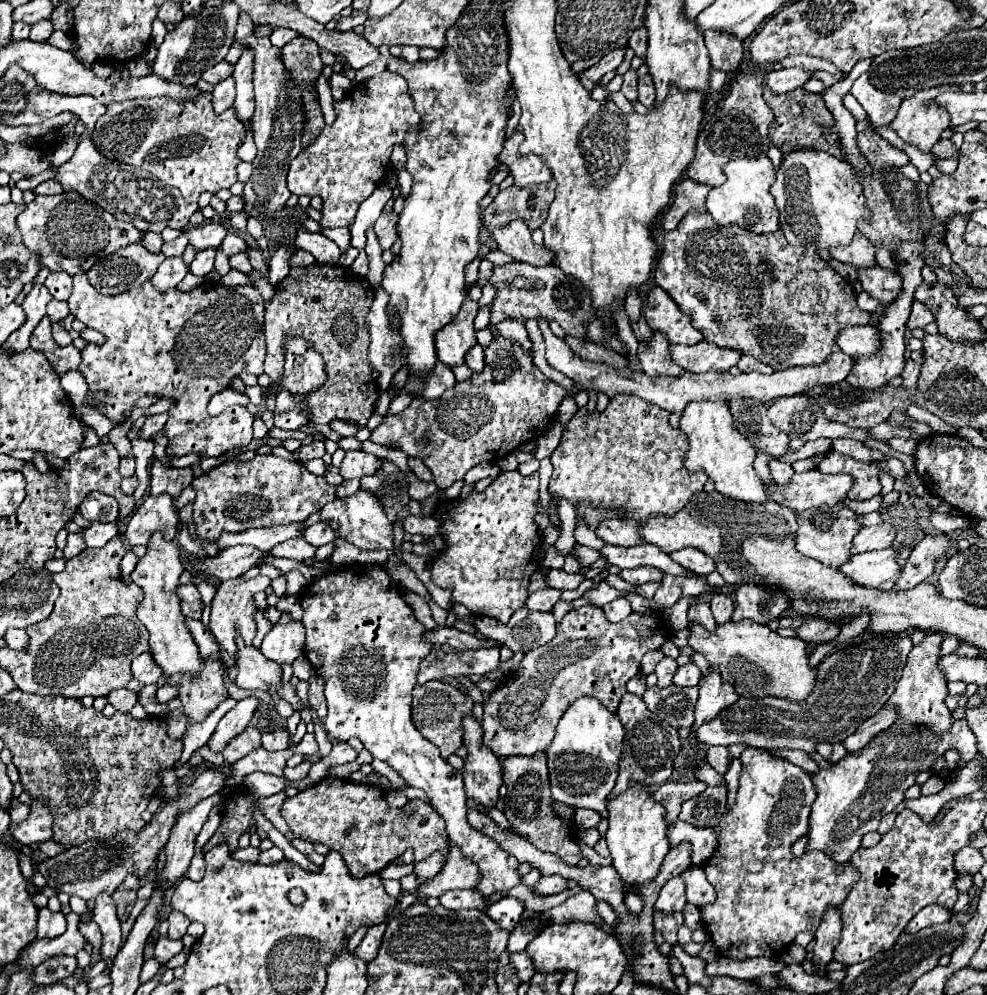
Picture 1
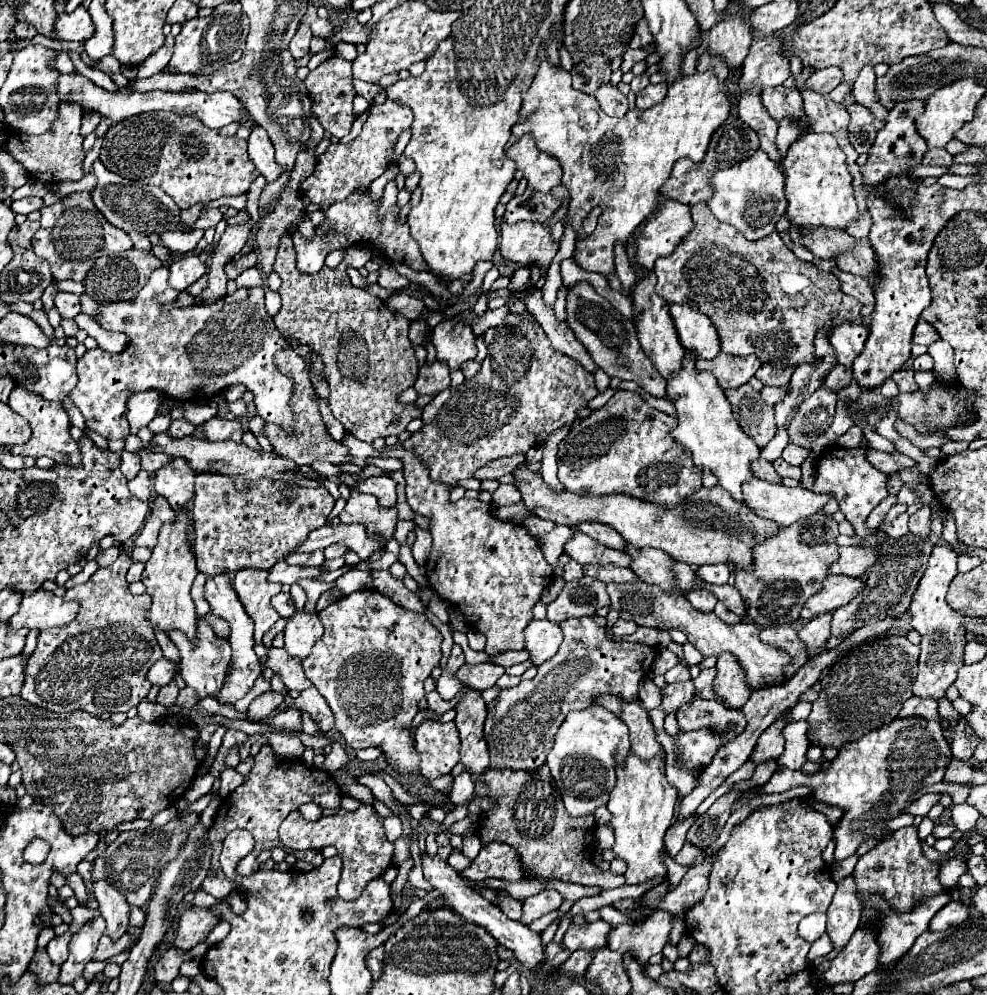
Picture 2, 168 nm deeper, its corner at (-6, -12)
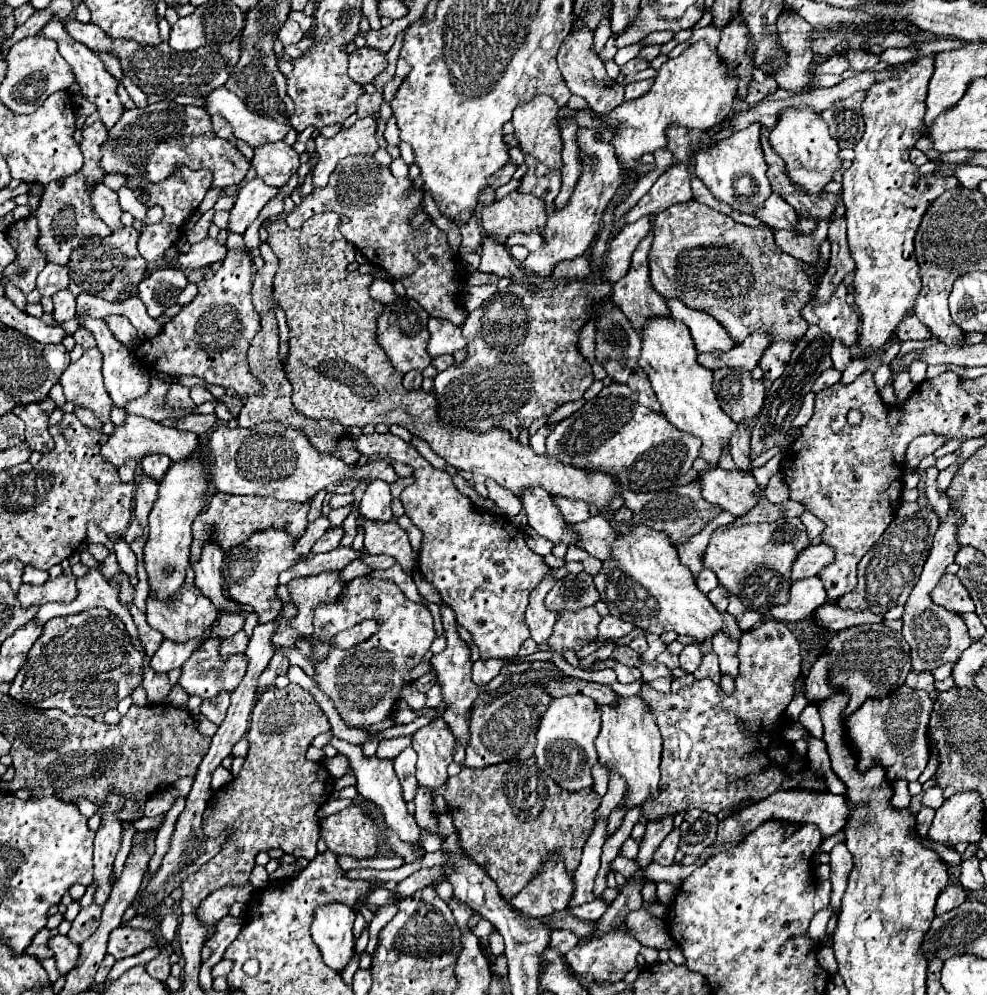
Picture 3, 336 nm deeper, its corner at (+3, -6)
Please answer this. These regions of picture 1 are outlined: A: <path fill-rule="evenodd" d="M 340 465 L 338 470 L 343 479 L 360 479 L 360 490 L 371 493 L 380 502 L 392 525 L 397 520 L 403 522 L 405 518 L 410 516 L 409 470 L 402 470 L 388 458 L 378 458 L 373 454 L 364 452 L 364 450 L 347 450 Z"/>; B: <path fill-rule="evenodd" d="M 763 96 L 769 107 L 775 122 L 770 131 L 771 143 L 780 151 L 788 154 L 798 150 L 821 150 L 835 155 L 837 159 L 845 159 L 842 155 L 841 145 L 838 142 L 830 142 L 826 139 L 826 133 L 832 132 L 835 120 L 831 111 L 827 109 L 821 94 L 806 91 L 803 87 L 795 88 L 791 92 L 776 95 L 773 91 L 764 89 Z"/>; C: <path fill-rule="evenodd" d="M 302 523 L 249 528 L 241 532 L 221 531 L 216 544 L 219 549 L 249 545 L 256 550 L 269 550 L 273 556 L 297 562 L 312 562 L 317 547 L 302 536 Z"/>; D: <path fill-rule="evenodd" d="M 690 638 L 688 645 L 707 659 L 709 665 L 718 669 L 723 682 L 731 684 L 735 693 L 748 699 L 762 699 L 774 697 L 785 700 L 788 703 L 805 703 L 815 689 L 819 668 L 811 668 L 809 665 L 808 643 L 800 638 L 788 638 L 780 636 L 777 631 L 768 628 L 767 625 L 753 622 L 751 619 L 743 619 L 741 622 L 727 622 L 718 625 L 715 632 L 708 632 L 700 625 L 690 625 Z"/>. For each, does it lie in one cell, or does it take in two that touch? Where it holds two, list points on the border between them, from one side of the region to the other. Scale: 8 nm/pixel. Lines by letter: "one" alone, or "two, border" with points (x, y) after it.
A: two, border (378, 458), (379, 466), (360, 479)
B: one
C: two, border (301, 535), (280, 541), (270, 550)
D: one

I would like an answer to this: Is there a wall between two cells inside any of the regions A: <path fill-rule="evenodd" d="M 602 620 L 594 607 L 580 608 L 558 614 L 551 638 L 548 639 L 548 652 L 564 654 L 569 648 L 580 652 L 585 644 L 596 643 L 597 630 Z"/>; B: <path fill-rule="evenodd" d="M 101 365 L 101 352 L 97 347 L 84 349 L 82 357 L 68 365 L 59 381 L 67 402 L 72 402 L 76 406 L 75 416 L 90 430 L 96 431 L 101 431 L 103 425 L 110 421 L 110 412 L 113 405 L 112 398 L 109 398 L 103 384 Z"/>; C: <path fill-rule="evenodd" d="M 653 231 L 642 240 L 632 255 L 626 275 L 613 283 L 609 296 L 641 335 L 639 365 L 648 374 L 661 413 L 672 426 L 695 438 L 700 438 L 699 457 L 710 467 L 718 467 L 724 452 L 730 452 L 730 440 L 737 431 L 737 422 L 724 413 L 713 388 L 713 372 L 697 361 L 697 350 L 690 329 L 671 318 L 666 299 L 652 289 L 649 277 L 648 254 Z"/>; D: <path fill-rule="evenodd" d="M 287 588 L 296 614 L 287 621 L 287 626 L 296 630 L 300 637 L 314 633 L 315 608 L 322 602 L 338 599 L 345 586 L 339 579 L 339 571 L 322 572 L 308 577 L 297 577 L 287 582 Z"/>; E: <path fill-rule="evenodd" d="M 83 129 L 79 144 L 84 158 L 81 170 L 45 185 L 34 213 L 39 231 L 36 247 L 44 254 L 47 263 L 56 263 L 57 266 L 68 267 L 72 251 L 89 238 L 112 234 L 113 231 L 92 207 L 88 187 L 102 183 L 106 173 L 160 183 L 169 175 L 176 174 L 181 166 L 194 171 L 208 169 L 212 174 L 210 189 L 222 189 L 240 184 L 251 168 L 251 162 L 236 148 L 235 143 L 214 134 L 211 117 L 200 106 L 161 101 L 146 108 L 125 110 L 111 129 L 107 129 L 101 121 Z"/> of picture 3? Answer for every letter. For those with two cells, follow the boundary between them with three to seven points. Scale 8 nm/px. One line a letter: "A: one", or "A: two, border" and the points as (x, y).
A: one
B: two, border (76, 407), (80, 406), (88, 409), (102, 425)
C: two, border (670, 317), (653, 317), (643, 327), (641, 335)
D: one
E: two, border (108, 129), (106, 139), (100, 145), (99, 159), (99, 166), (105, 173)

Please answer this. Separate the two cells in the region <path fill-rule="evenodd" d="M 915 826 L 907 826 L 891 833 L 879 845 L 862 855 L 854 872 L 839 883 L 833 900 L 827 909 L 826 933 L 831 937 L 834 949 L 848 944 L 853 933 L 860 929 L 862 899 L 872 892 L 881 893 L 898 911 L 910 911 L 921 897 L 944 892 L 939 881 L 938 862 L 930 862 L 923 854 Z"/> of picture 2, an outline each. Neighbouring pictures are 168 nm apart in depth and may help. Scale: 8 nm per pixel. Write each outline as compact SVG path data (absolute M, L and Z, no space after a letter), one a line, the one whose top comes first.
M913 825L901 828L859 858L852 875L860 901L865 895L877 892L892 904L893 909L907 912L921 897L944 892L939 881L938 862L930 862L924 856L917 833Z
M849 875L837 883L833 900L827 909L826 933L834 949L848 944L853 933L860 929L862 901L859 900L856 880Z

